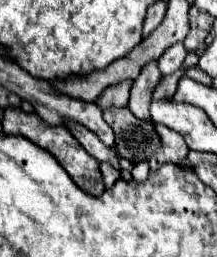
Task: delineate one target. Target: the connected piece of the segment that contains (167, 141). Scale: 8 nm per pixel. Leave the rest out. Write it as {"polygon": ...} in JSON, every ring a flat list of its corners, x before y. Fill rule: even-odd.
{"polygon":[[155,124,155,130,159,132,161,148,159,148,159,152,149,160,150,169,155,170,159,168,161,162,163,162,163,164,167,164,167,162,183,164,183,160,185,160,187,154,189,154,189,148,187,148,187,144,183,142,183,138,181,138,177,132,173,132,173,130,169,130,169,128,161,126,161,124]]}

